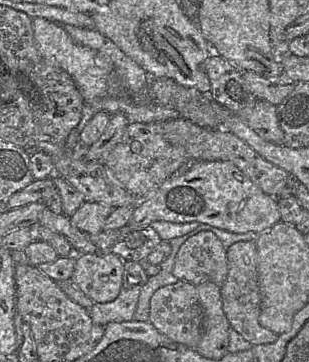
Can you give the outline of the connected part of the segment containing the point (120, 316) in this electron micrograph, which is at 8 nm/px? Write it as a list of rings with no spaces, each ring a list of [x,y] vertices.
[[[142,286],[122,289],[118,297],[107,303],[96,303],[90,309],[90,316],[96,325],[105,327],[111,322],[127,322],[134,320]]]

